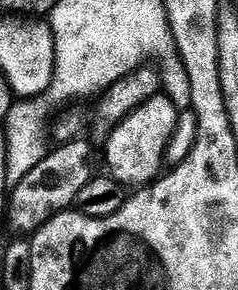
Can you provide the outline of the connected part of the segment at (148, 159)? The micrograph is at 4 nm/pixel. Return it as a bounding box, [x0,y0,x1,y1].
[105,92,179,188]

